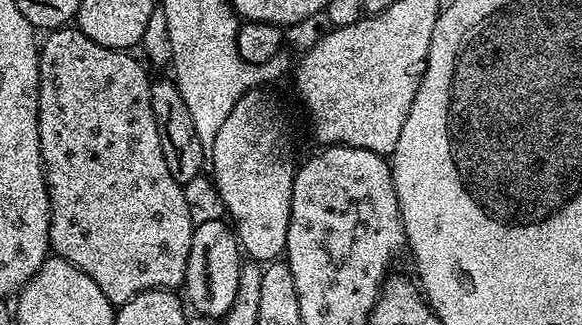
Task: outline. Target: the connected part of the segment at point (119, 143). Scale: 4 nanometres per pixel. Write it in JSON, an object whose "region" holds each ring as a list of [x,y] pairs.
{"region":[[[77,27],[53,29],[42,38],[39,50],[39,138],[41,139],[41,155],[47,174],[47,190],[51,204],[51,222],[49,223],[49,239],[54,256],[64,257],[73,267],[85,271],[97,287],[118,307],[129,299],[133,299],[141,291],[150,289],[178,290],[187,279],[189,263],[189,247],[195,234],[195,225],[191,221],[191,205],[187,202],[184,186],[178,185],[169,175],[169,167],[165,167],[165,155],[161,151],[161,135],[157,135],[157,119],[153,119],[153,103],[151,102],[152,78],[143,70],[144,62],[139,61],[130,52],[121,49],[101,47],[101,43],[93,43],[89,35],[85,35]]]}

